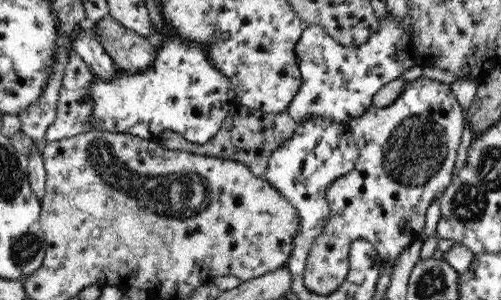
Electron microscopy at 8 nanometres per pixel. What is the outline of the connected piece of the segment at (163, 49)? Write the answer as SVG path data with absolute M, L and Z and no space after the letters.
M173 34L164 42L158 49L156 64L147 72L126 74L122 71L113 82L103 82L96 78L95 84L91 86L91 95L95 99L91 128L129 133L145 140L154 140L165 131L171 131L193 144L207 144L213 136L217 136L228 110L237 101L230 82L207 61L202 48L185 43Z

